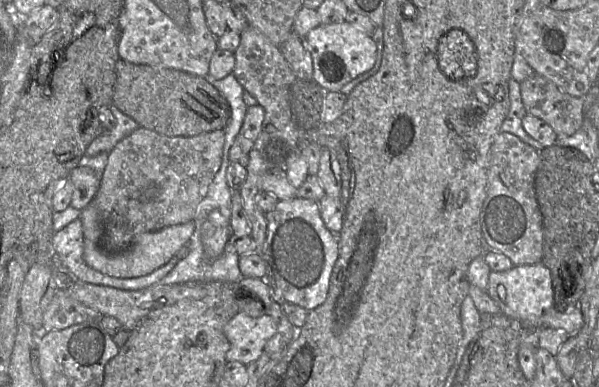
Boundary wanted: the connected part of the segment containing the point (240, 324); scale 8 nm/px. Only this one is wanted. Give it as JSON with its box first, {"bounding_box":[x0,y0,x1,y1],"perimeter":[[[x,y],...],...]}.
{"bounding_box":[223,311,276,366],"perimeter":[[[239,311],[224,325],[223,333],[230,343],[226,362],[238,361],[247,366],[261,356],[265,344],[276,333],[276,325],[269,314],[251,317]]]}

